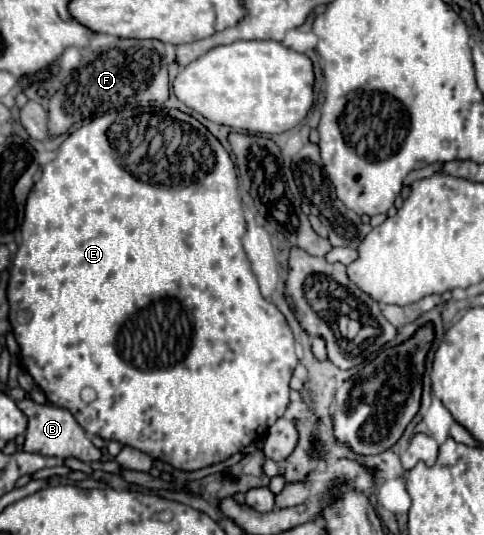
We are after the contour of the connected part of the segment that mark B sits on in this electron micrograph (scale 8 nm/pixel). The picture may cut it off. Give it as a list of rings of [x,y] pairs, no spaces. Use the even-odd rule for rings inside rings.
[[[31,399],[17,401],[17,407],[27,415],[29,427],[27,427],[27,437],[25,437],[25,451],[27,453],[39,453],[39,455],[53,455],[61,459],[75,457],[79,461],[91,463],[101,459],[101,451],[91,443],[87,433],[81,429],[81,425],[75,421],[75,417],[61,407],[55,405],[39,405]]]

